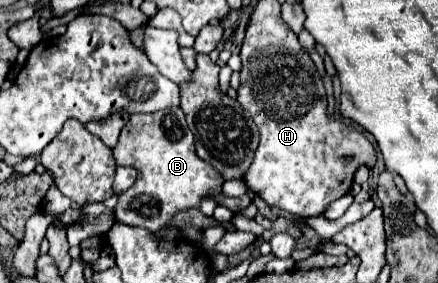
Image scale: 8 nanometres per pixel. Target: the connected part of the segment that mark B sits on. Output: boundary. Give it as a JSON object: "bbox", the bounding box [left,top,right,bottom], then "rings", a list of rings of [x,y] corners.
{"bbox":[112,107,250,231],"rings":[[[180,107],[130,115],[116,147],[112,149],[112,155],[118,165],[128,165],[138,171],[138,181],[128,191],[118,195],[114,215],[120,223],[144,227],[148,231],[160,231],[172,221],[178,211],[198,207],[200,199],[208,193],[216,197],[218,205],[226,205],[230,211],[244,209],[250,203],[246,195],[242,203],[232,197],[222,197],[220,189],[224,179],[212,165],[208,165],[196,155],[194,137],[186,125]]]}

